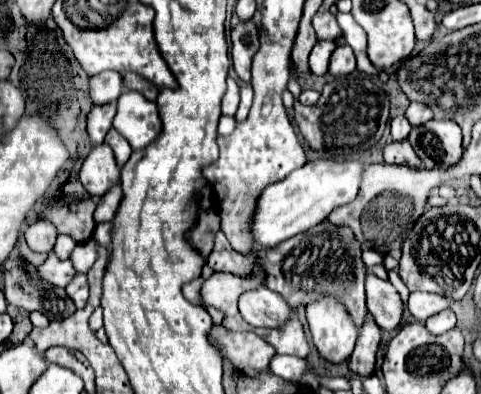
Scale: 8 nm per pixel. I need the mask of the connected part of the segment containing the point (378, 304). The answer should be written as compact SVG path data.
M376 275L366 277L366 305L376 325L384 331L398 329L402 321L404 303L390 281L382 281Z

